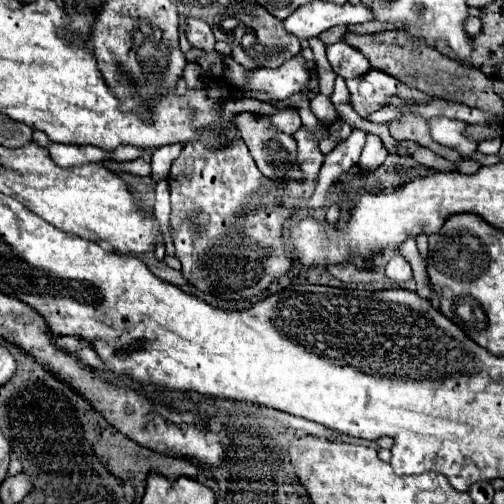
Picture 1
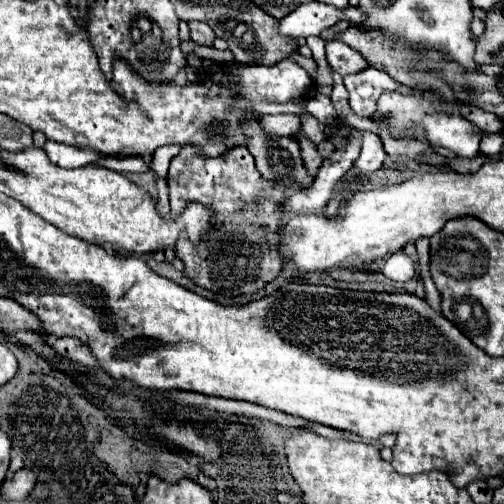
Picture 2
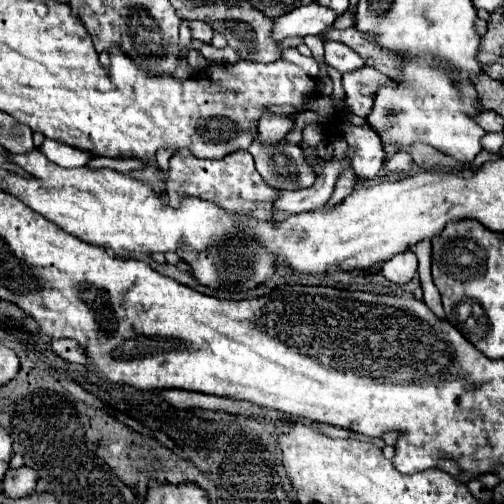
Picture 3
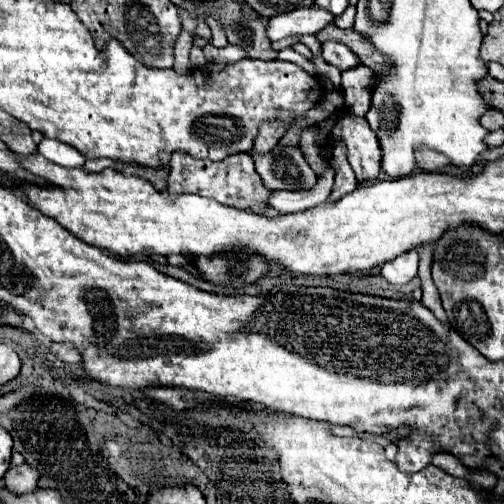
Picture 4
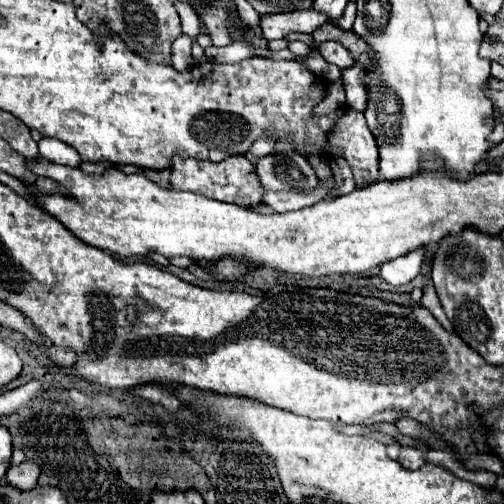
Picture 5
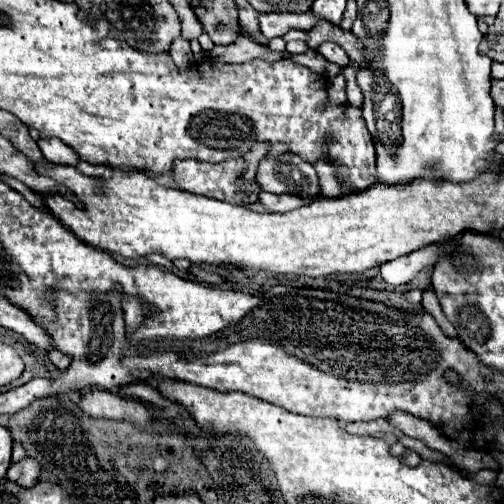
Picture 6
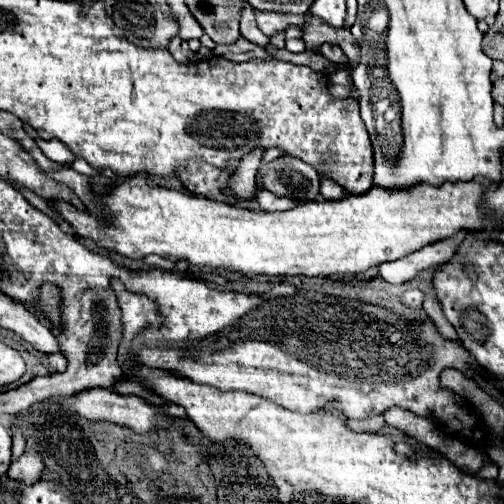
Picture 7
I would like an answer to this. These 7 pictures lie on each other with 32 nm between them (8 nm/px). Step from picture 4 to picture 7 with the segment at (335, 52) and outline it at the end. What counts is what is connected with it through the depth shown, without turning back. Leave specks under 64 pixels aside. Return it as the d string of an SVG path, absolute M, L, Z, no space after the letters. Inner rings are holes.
M322 44L322 46L318 48L318 52L320 52L324 58L328 58L330 62L334 62L334 64L346 64L346 62L348 62L346 54L344 54L342 48L336 46L336 44Z

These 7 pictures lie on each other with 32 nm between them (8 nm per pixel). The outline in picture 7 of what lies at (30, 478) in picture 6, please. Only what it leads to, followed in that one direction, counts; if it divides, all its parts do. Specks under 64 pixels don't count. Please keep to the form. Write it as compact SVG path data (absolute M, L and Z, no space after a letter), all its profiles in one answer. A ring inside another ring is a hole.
M26 450L18 460L14 460L10 464L8 476L22 484L36 484L40 480L42 468L44 468L44 464L42 464L40 456L36 456L36 452L32 452L32 450Z

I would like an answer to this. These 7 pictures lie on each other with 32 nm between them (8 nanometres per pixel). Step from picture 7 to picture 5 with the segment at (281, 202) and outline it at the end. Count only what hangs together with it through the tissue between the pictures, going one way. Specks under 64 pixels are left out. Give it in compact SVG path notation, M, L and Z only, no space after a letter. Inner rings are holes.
M318 182L314 192L266 192L264 204L270 206L274 212L292 212L314 206L328 196L328 182Z

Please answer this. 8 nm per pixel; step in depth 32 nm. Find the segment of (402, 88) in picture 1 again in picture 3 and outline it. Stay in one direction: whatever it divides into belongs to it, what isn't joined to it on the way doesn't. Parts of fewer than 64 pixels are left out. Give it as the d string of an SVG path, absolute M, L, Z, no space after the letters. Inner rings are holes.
M364 66L356 72L344 74L342 84L346 88L346 104L348 104L350 112L364 118L372 112L374 98L380 92L380 88L392 86L394 82L386 74L382 74L370 66Z

